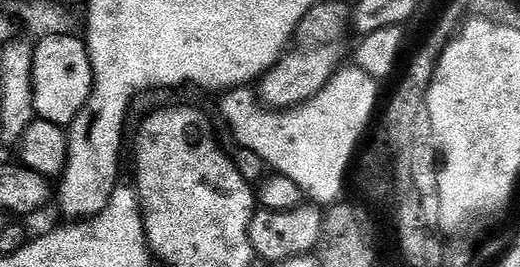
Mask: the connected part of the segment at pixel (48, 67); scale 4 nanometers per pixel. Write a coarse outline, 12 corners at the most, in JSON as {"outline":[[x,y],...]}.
{"outline":[[79,36],[32,54],[36,117],[70,126],[93,86]]}

